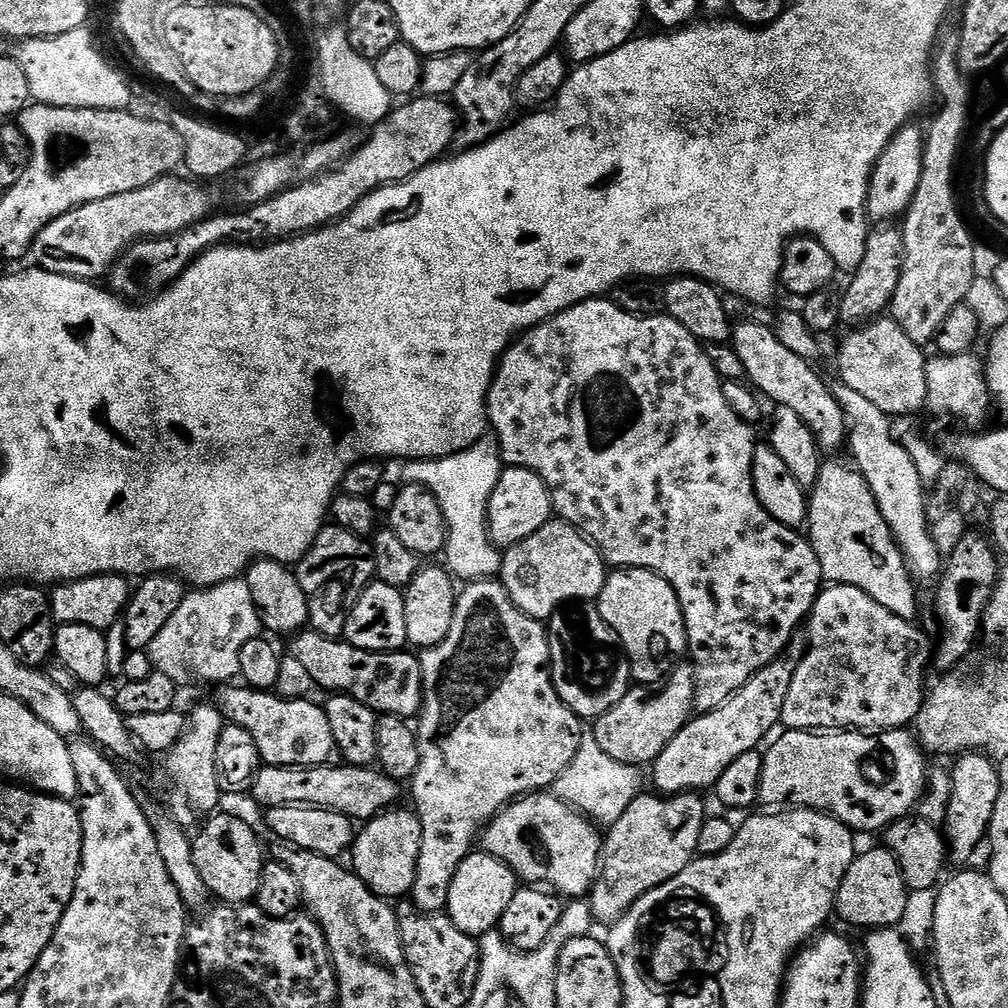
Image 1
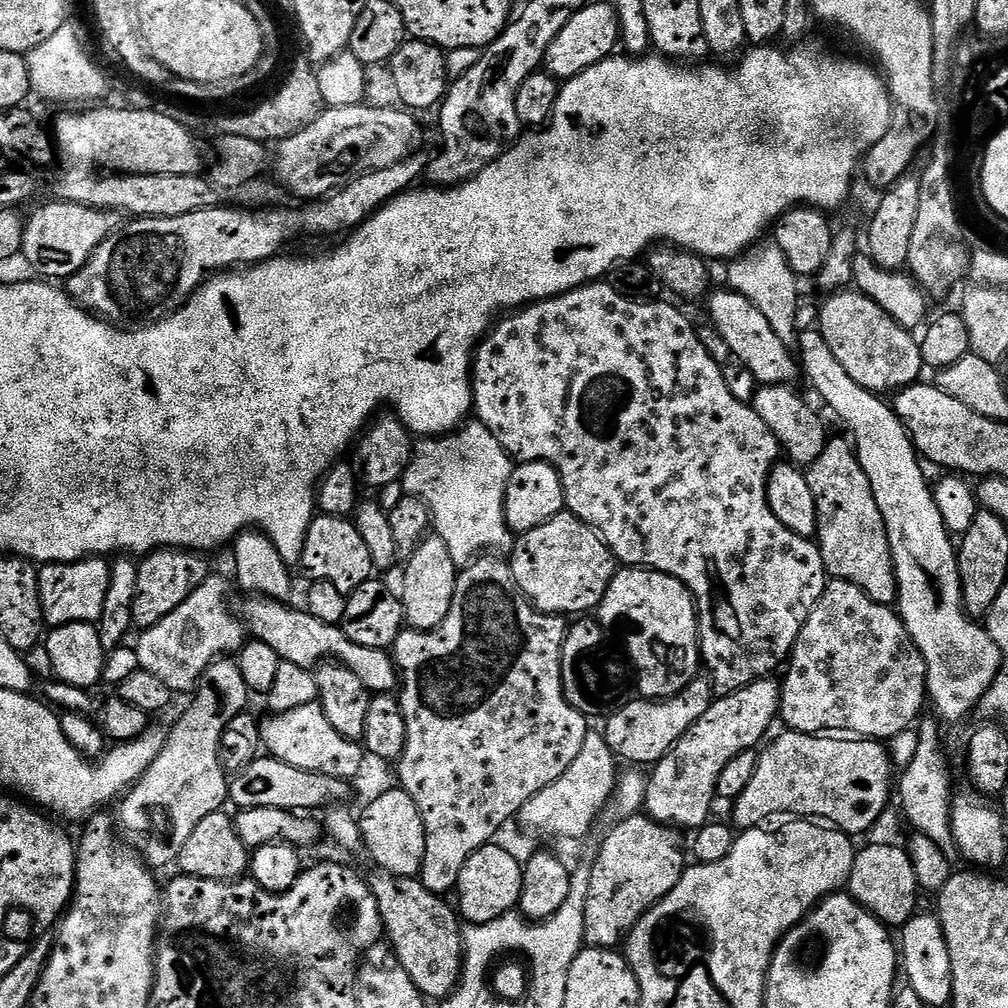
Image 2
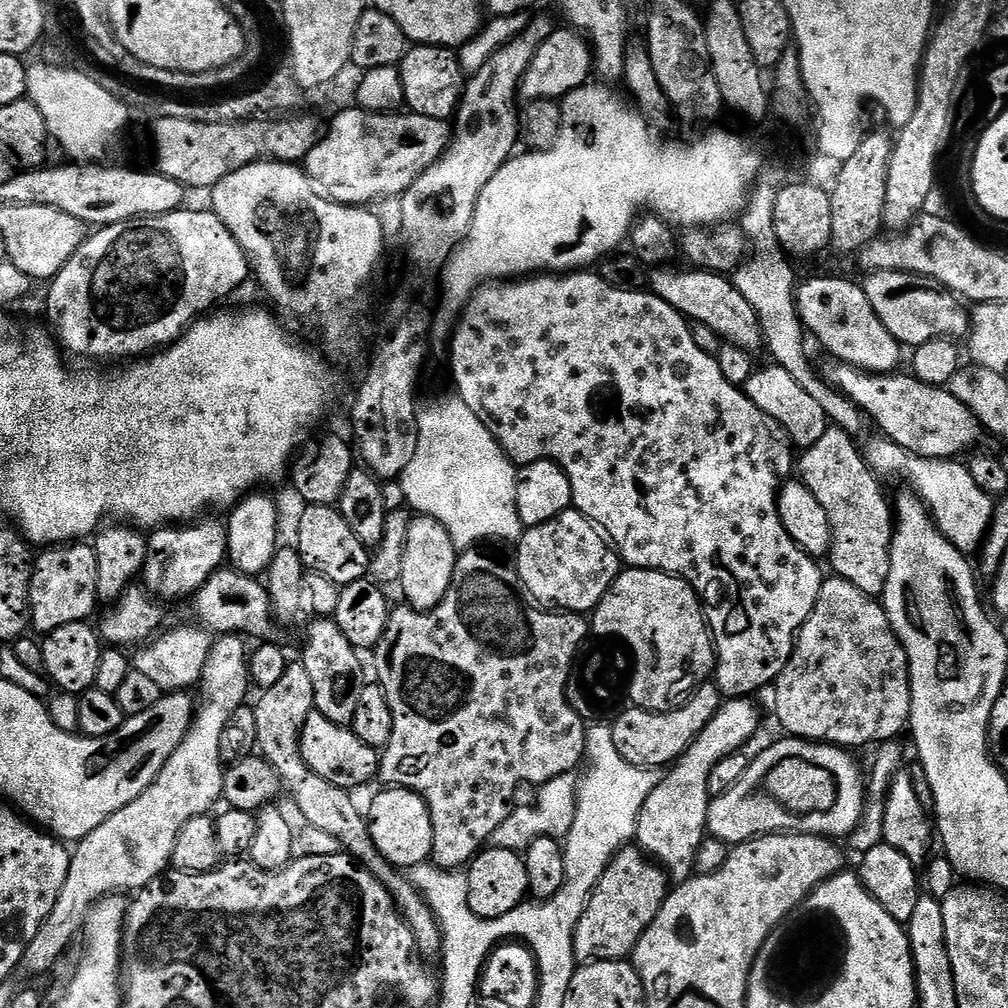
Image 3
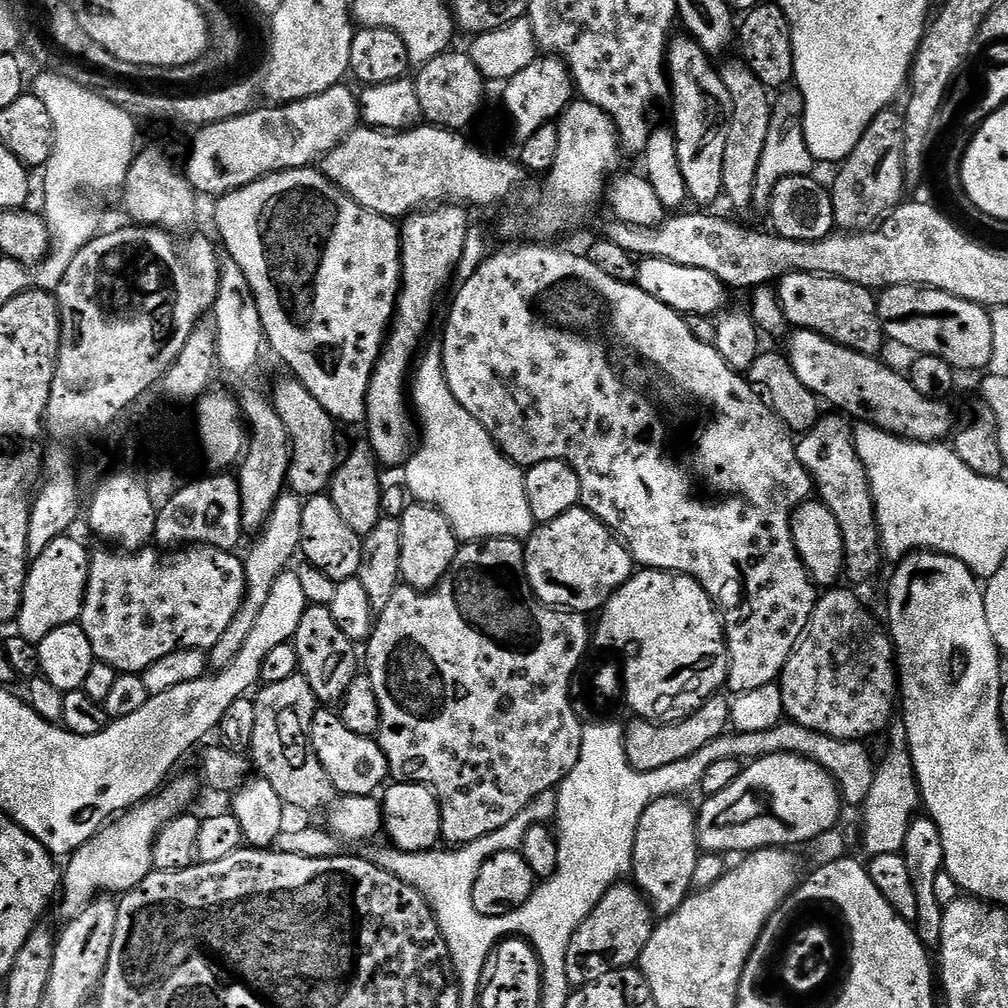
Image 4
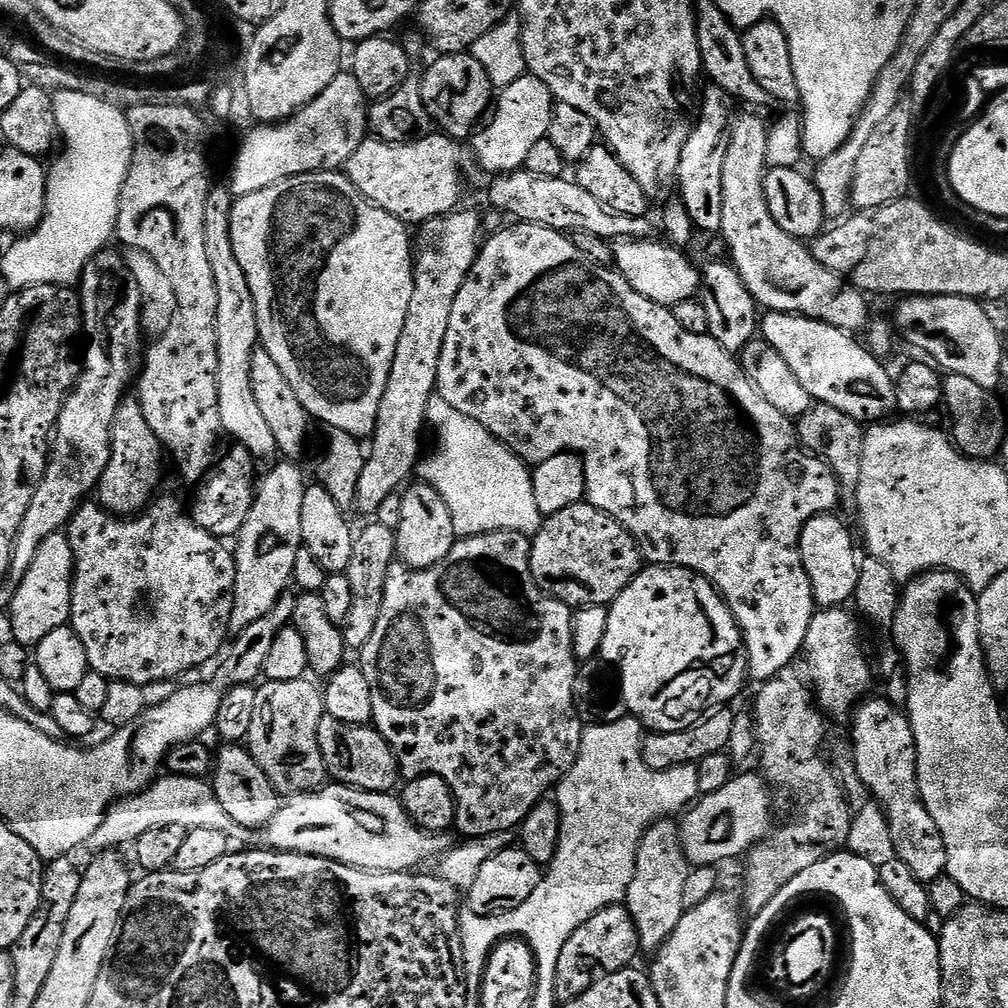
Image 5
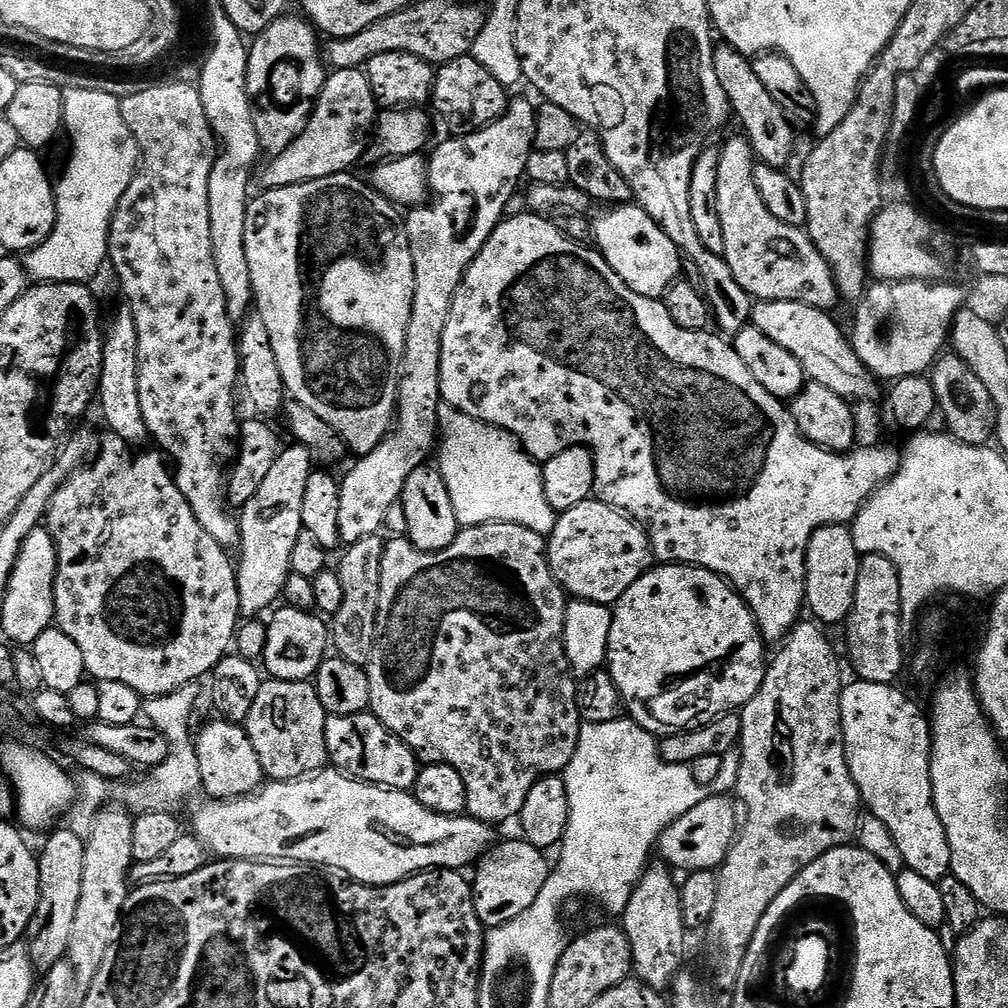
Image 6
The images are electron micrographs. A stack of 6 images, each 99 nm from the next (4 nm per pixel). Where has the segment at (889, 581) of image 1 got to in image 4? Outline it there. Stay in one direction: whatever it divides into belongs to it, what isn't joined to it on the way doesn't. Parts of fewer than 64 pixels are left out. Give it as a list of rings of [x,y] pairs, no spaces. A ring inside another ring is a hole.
[[[821,415],[818,423],[795,441],[796,453],[798,462],[802,462],[812,476],[819,499],[832,511],[834,518],[838,518],[838,530],[842,530],[844,543],[845,573],[856,580],[868,580],[882,565],[880,527],[876,525],[870,482],[852,441],[853,425],[843,415],[832,415],[836,416]]]

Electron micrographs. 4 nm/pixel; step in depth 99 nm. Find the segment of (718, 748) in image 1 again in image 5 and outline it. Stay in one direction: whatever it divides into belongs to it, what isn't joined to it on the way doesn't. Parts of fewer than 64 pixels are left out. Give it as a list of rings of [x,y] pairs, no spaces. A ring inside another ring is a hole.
[[[661,818],[655,824],[651,824],[645,830],[642,842],[638,846],[634,878],[630,878],[630,890],[626,901],[630,918],[634,918],[640,947],[645,953],[658,953],[674,934],[674,930],[678,930],[678,922],[682,922],[686,911],[684,893],[689,871],[690,865],[680,841],[677,821],[672,818]]]

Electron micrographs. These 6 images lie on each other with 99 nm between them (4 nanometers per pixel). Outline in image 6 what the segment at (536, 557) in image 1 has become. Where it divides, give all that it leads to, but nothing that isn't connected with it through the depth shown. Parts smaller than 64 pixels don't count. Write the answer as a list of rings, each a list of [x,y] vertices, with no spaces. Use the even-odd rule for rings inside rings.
[[[595,498],[578,502],[578,506],[559,513],[546,543],[548,565],[565,593],[595,604],[615,605],[654,564],[648,533],[625,512]]]

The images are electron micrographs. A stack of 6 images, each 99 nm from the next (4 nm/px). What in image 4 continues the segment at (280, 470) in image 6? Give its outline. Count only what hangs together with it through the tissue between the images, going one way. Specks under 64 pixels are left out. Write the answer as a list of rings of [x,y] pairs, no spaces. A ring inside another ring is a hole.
[[[285,494],[276,499],[272,513],[268,515],[267,522],[260,529],[255,537],[256,545],[249,550],[248,556],[243,557],[244,577],[246,578],[246,592],[244,601],[234,614],[234,622],[222,630],[222,638],[210,649],[210,664],[213,669],[224,668],[235,658],[238,650],[246,643],[246,638],[250,634],[250,629],[254,627],[254,622],[258,622],[258,614],[262,614],[262,606],[266,606],[270,594],[274,590],[274,582],[283,572],[289,571],[292,559],[297,559],[300,550],[300,535],[302,534],[302,510],[304,500],[295,494]]]

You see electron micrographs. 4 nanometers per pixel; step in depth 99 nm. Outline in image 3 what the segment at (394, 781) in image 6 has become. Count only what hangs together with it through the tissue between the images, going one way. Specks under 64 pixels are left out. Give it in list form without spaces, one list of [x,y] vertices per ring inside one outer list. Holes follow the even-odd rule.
[[[315,710],[308,715],[300,732],[300,753],[314,774],[339,788],[357,790],[372,779],[375,781],[380,771],[381,753],[377,749],[366,746],[362,738],[353,734],[351,727],[330,722],[330,718]]]

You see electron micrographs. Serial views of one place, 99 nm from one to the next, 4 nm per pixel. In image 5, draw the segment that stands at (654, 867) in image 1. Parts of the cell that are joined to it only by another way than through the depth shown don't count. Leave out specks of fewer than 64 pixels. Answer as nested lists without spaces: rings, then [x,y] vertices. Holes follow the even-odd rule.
[[[611,904],[603,908],[594,918],[590,918],[574,934],[570,934],[566,946],[562,946],[562,954],[558,954],[558,970],[556,971],[556,999],[560,1002],[577,1000],[590,986],[594,986],[602,978],[629,967],[641,951],[640,939],[634,926],[634,918],[630,918],[624,904]]]

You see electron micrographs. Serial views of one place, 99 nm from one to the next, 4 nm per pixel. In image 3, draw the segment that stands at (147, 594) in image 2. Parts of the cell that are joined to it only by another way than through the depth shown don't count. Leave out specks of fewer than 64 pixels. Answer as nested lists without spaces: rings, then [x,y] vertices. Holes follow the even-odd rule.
[[[223,519],[203,520],[158,528],[148,536],[142,584],[155,599],[167,602],[180,600],[183,596],[193,597],[223,565],[220,563],[225,563],[228,555],[227,523]]]

